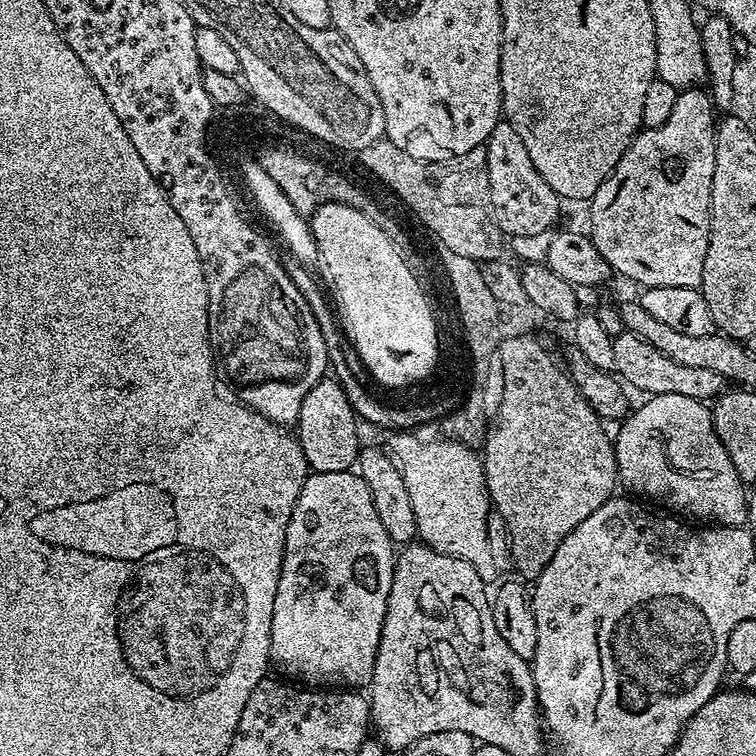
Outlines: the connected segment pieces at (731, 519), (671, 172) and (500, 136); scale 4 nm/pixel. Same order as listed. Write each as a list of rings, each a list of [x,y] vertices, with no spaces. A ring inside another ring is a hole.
[[[658,394],[648,396],[645,401],[621,426],[620,433],[615,433],[614,436],[619,483],[623,487],[625,484],[630,491],[637,492],[632,493],[637,497],[649,496],[650,499],[665,504],[668,507],[665,509],[673,513],[693,516],[688,517],[693,521],[721,528],[745,527],[748,524],[746,485],[740,479],[738,470],[734,470],[734,462],[730,462],[730,454],[726,454],[726,446],[722,446],[718,438],[709,405],[694,398],[685,398],[682,394]]]
[[[686,87],[677,91],[674,111],[670,118],[662,126],[657,128],[644,128],[636,133],[632,144],[622,154],[618,166],[598,186],[598,190],[592,195],[588,212],[588,224],[590,235],[594,246],[598,246],[598,254],[606,258],[606,262],[611,266],[613,273],[618,276],[625,276],[628,280],[637,280],[640,286],[649,288],[661,288],[662,286],[686,286],[687,288],[699,288],[702,282],[702,266],[706,262],[706,250],[710,242],[710,230],[712,229],[712,183],[714,182],[714,154],[716,153],[716,130],[718,127],[717,109],[712,106],[712,97],[703,87]]]
[[[501,118],[490,130],[485,148],[486,174],[489,175],[489,206],[498,228],[505,237],[540,236],[547,228],[557,227],[562,197],[538,174],[530,153],[526,150],[518,130]]]

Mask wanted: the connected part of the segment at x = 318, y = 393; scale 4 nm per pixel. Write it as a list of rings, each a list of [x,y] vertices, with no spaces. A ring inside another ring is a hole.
[[[325,378],[319,380],[311,388],[302,402],[302,410],[298,421],[298,429],[300,428],[298,439],[304,460],[308,463],[312,472],[346,472],[359,461],[362,441],[360,441],[360,432],[356,429],[356,423],[358,423],[357,414],[351,408],[351,404],[343,392],[343,386],[337,379]]]

